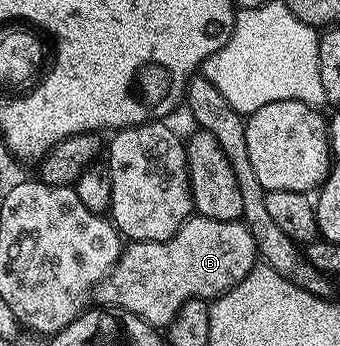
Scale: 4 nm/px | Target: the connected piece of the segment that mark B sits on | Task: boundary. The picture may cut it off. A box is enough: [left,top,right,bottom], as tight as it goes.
[121,214,259,326]

